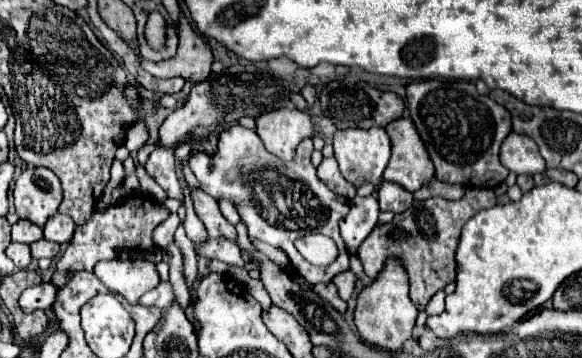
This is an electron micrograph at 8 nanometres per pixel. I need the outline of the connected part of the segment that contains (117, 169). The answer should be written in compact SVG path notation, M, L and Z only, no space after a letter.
M115 159L113 161L113 164L110 170L110 180L106 185L101 197L101 201L106 205L106 207L108 207L110 204L111 193L113 189L115 189L120 185L120 182L123 179L123 177L124 177L123 162Z

